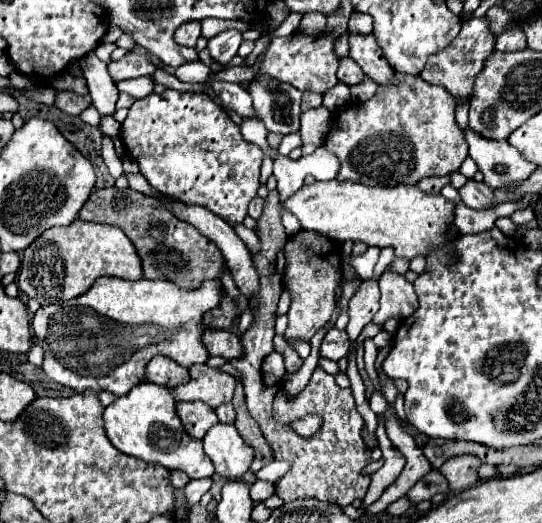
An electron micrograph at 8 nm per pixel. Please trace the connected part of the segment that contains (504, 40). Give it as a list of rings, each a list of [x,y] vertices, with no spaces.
[[[512,27],[502,35],[498,35],[496,39],[496,49],[500,51],[520,51],[524,47],[526,47],[526,35],[522,27]]]

